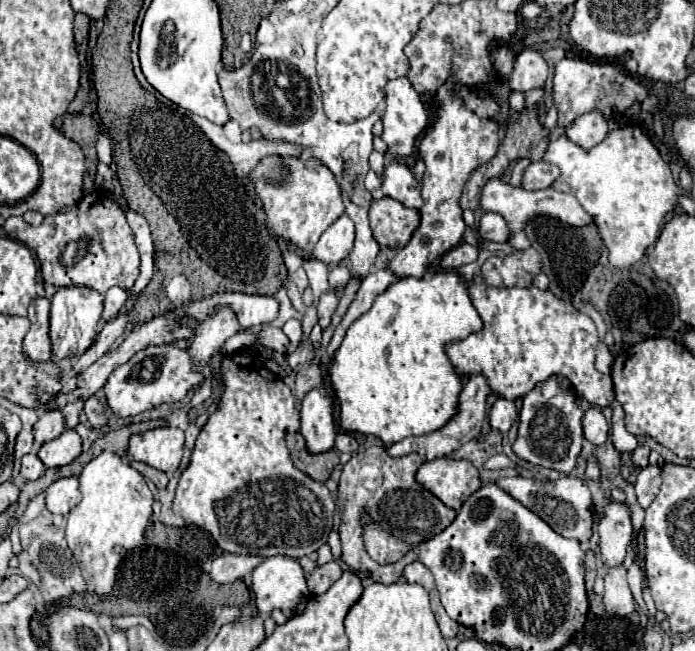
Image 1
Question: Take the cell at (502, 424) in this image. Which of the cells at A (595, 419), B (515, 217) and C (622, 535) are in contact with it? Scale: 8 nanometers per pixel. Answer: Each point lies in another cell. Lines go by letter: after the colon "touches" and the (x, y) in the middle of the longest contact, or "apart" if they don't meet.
A: apart
B: apart
C: apart

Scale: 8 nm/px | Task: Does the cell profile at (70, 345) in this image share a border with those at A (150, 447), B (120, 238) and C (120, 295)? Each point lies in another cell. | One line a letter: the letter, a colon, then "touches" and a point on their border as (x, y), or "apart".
A: apart
B: touches (83, 286)
C: touches (103, 306)

